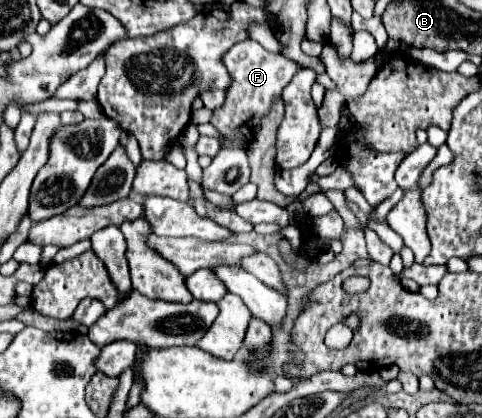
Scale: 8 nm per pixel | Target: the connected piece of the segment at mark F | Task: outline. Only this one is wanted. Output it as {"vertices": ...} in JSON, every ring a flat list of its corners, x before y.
{"vertices":[[244,40,244,42,238,42,234,48,230,48,224,56,224,66,228,68,228,72,232,74,234,82,230,84,230,88,226,90,226,102,222,108,214,110,214,116,210,120,210,124,220,130,228,140,232,142,226,142,224,146,230,146,230,148,240,148,242,140,250,140,254,136,254,130,250,128,248,120,252,116,256,116,256,122,258,118,266,116,270,106,272,106,272,100,278,98,284,90,284,86,292,80,292,76,302,68,300,64,288,60,286,56,282,54,272,54,268,52,264,46,260,46,256,40]]}

